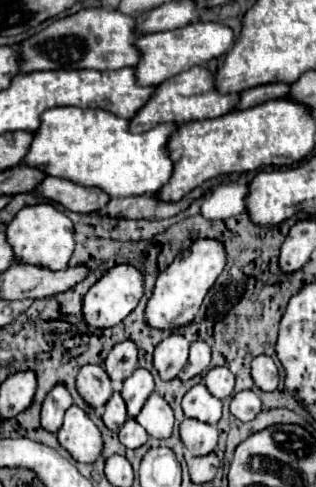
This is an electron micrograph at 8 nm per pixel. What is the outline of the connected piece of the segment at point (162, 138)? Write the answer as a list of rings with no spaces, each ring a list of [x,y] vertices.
[[[54,107],[42,115],[42,127],[34,133],[24,161],[44,169],[46,175],[64,177],[78,185],[100,187],[110,197],[154,195],[174,173],[168,141],[176,129],[176,123],[160,123],[146,133],[132,133],[128,119],[106,109]]]

